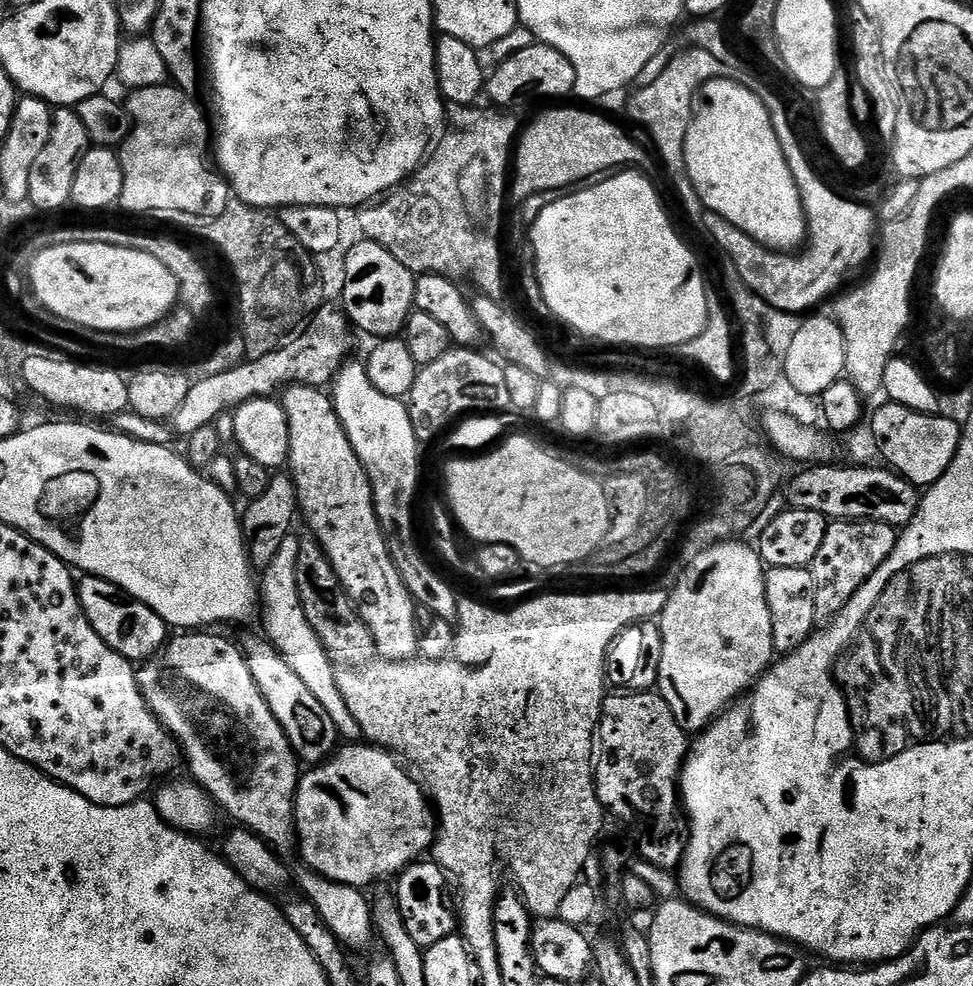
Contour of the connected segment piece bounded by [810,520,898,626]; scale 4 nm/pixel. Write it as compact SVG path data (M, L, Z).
M834 520L829 523L822 547L814 554L810 571L814 578L814 614L816 623L827 626L854 598L854 594L890 558L896 545L897 529L873 520Z

